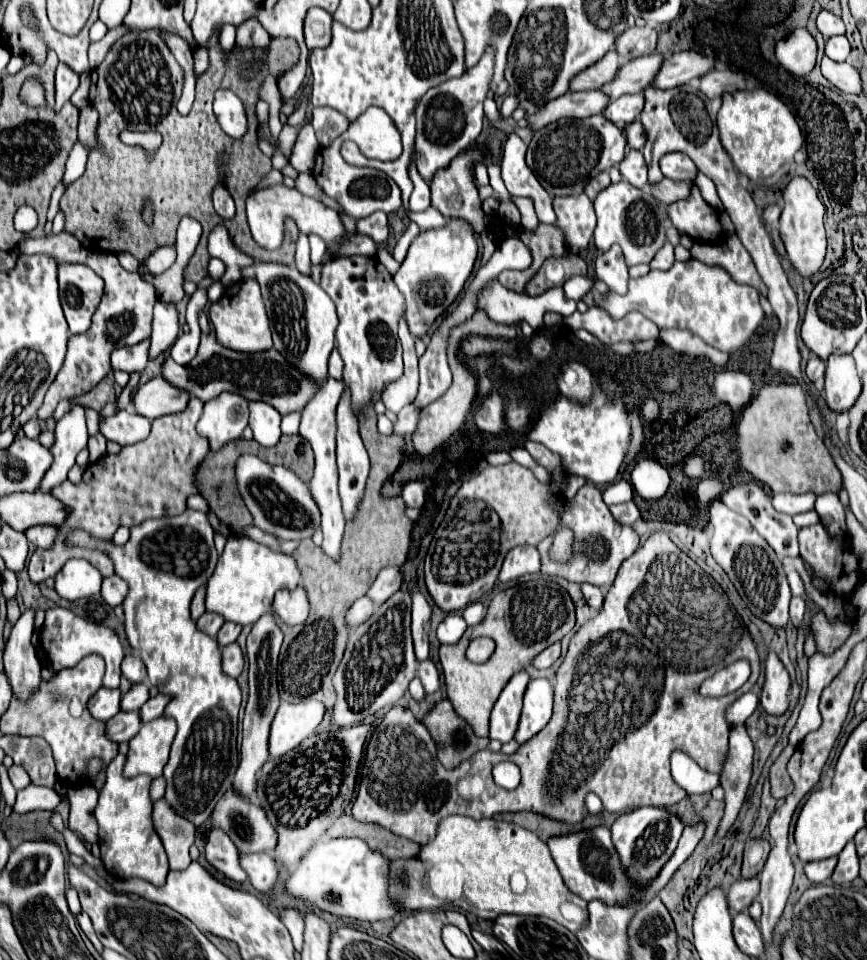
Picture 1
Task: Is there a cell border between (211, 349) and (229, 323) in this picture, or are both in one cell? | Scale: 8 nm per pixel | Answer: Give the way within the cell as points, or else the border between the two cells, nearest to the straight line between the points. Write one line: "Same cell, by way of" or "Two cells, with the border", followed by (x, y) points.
Two cells, with the border (212, 329), (216, 334), (219, 344), (237, 352), (264, 352), (273, 347)

